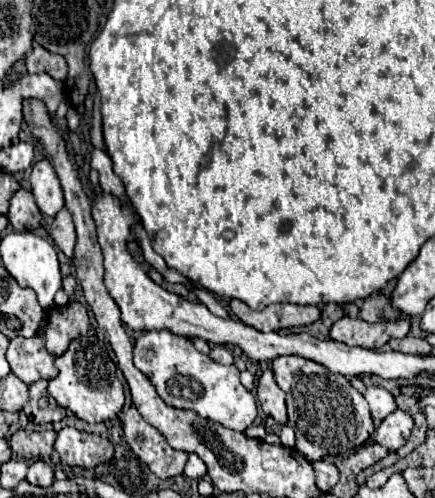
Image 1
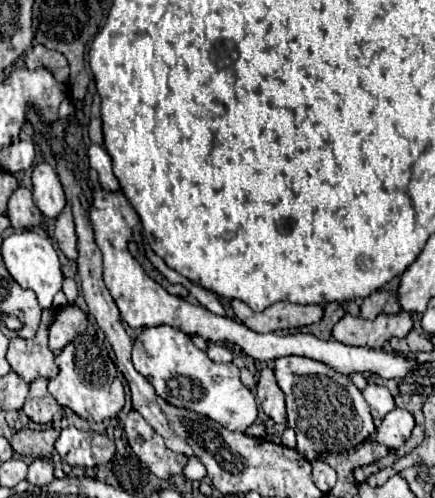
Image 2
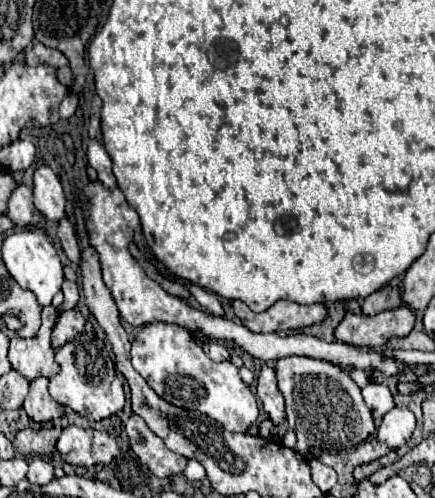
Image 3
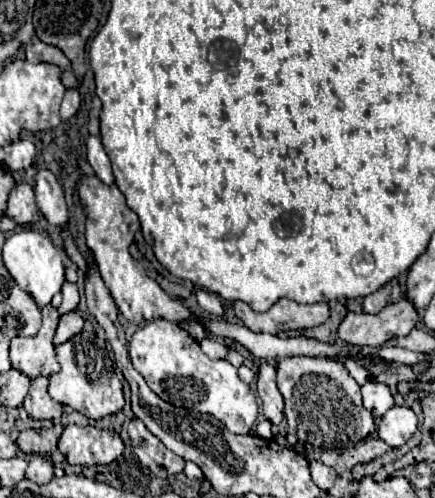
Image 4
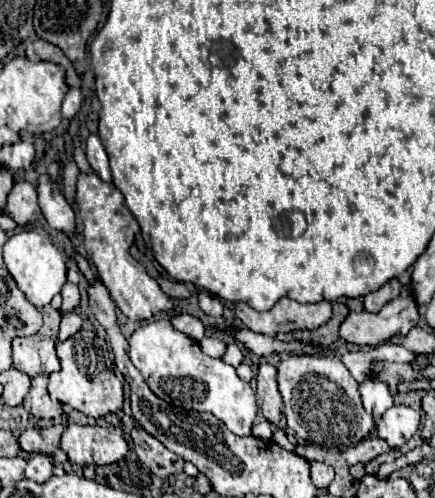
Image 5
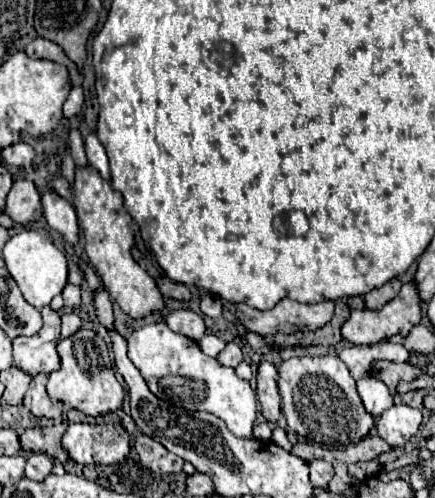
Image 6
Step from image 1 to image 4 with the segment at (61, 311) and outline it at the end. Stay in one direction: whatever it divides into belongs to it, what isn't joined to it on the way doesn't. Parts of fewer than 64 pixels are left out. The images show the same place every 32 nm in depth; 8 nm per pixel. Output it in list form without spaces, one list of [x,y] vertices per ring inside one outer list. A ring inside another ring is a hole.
[[[78,312],[62,314],[56,336],[54,336],[54,344],[62,344],[62,342],[70,340],[74,334],[78,334],[82,330],[82,326],[84,326],[84,320],[82,320],[82,316]]]

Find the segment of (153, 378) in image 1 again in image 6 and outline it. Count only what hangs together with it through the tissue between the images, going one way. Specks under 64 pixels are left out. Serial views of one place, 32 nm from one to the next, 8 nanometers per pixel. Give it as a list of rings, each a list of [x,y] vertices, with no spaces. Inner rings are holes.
[[[152,322],[130,334],[128,358],[140,370],[152,394],[160,400],[192,412],[210,412],[222,418],[234,436],[254,438],[252,424],[256,416],[256,394],[252,394],[250,384],[238,378],[232,368],[220,366],[214,358],[206,356],[194,340],[172,332],[164,322]]]

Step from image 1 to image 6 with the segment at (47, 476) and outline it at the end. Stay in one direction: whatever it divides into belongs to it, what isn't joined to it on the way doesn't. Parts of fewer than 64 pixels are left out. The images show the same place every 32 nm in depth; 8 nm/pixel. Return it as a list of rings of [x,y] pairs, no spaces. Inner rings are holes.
[[[32,452],[26,460],[26,478],[44,480],[52,472],[52,460],[42,452]]]

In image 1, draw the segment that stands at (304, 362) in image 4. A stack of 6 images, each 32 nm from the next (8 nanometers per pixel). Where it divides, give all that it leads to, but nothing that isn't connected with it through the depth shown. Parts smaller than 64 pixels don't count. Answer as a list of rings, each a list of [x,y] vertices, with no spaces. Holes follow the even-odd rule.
[[[302,356],[276,358],[272,362],[272,372],[278,386],[286,392],[288,426],[296,430],[296,450],[308,462],[354,450],[372,436],[374,424],[368,402],[348,378],[328,372],[322,364]]]

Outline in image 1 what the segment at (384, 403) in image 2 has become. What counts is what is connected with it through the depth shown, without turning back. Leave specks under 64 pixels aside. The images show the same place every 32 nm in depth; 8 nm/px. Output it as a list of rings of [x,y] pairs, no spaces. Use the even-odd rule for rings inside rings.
[[[368,386],[368,390],[364,392],[364,398],[366,398],[366,402],[370,404],[370,412],[372,412],[372,418],[374,418],[376,424],[382,422],[390,412],[396,410],[394,396],[392,396],[386,388]]]

